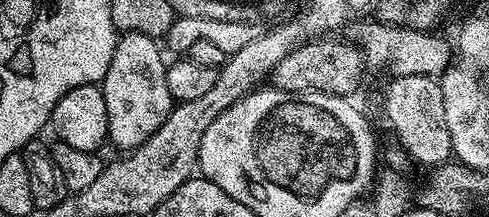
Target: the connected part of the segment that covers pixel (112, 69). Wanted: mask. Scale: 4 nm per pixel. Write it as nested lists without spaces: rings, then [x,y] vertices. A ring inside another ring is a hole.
[[[126,33],[118,41],[111,56],[111,64],[100,83],[107,100],[110,143],[127,146],[123,148],[143,145],[164,124],[174,108],[175,103],[165,79],[167,62],[161,59],[161,50],[157,45],[158,39],[149,38],[145,34]]]

